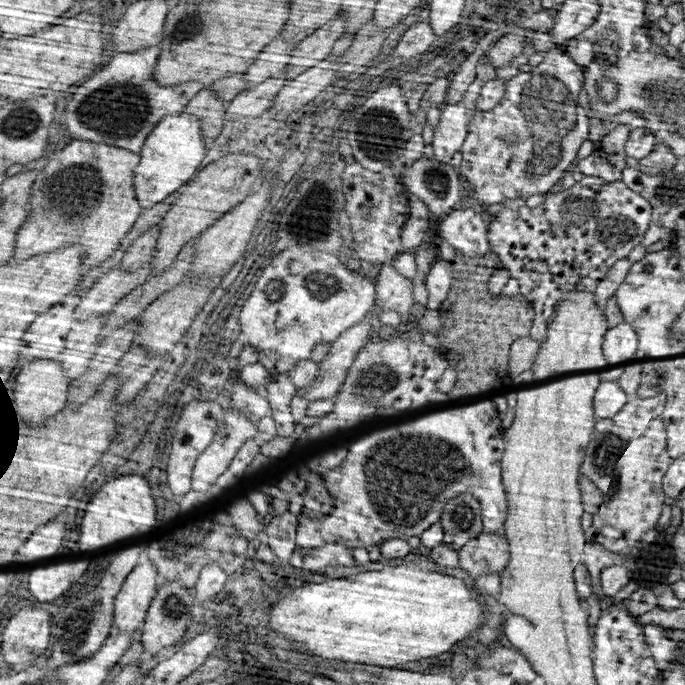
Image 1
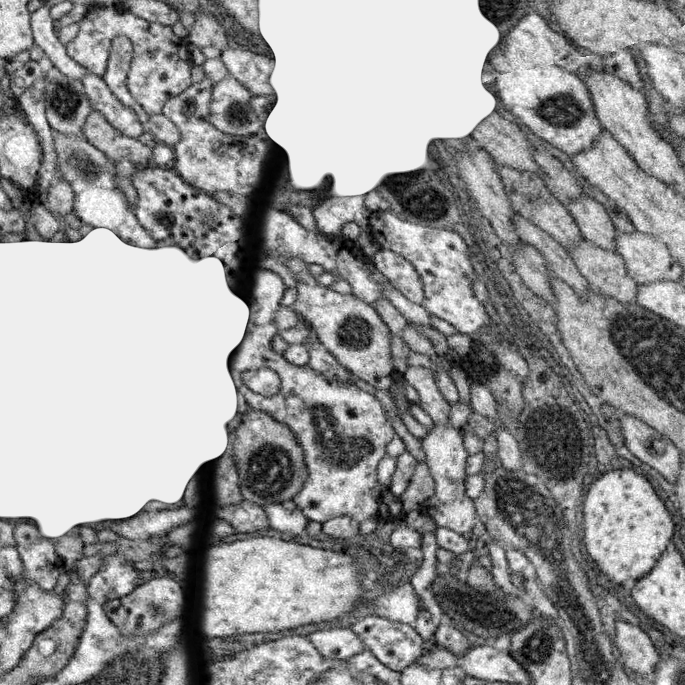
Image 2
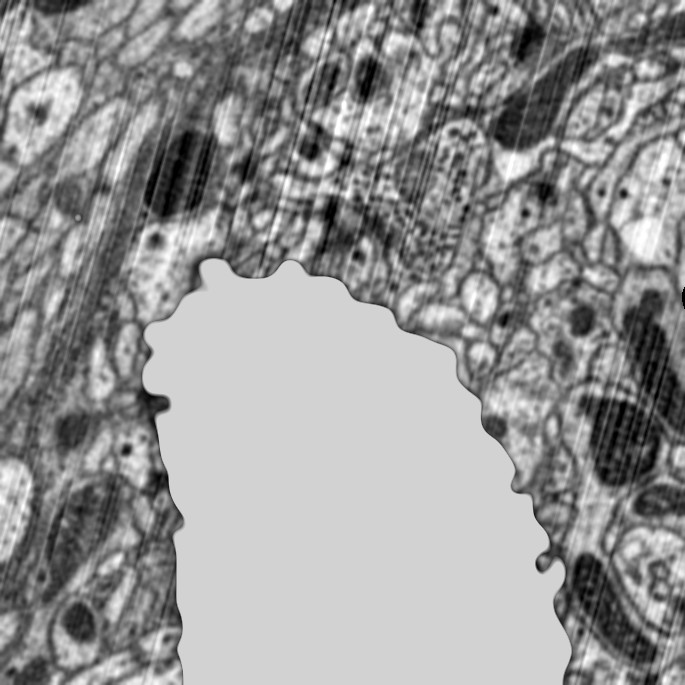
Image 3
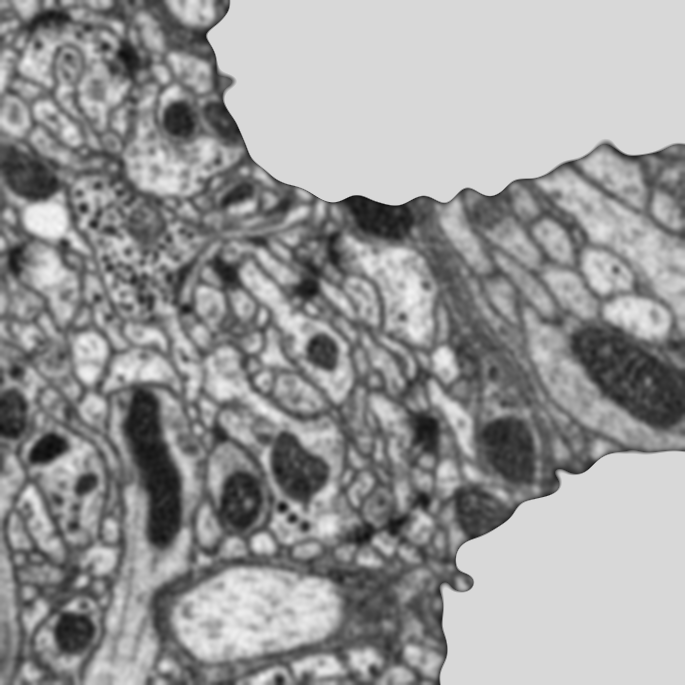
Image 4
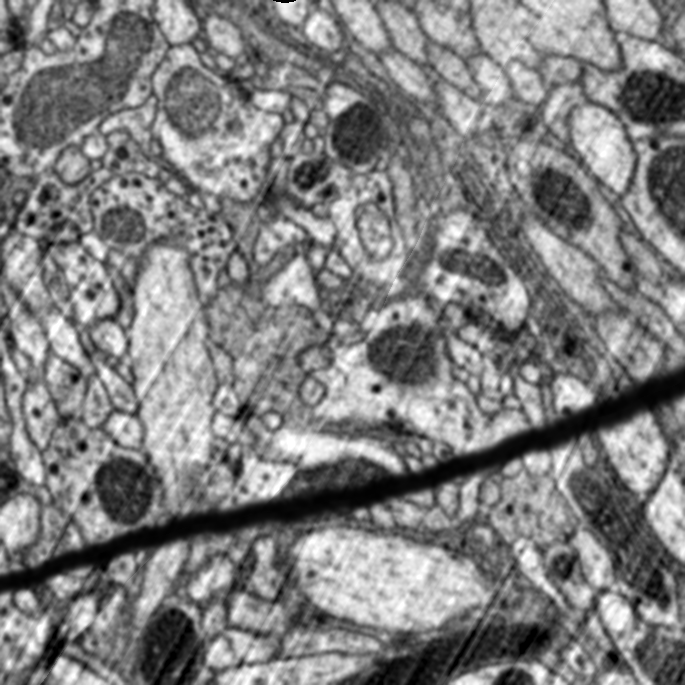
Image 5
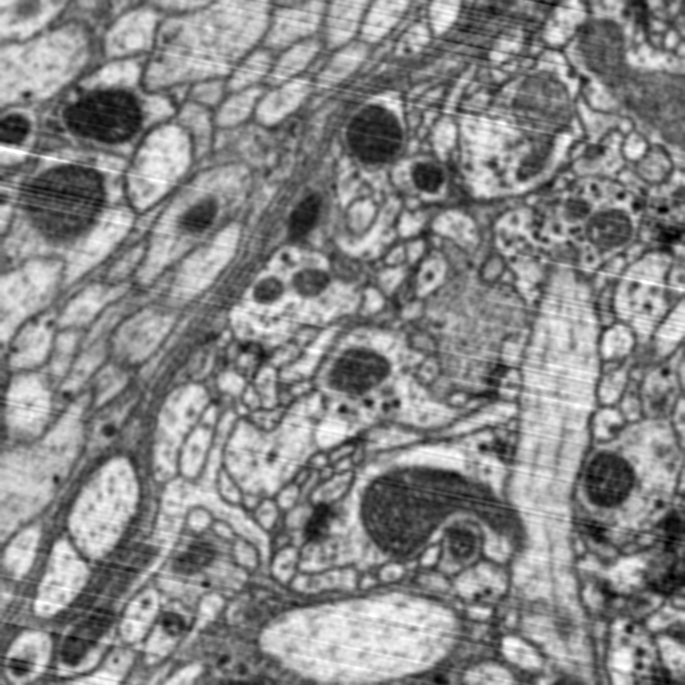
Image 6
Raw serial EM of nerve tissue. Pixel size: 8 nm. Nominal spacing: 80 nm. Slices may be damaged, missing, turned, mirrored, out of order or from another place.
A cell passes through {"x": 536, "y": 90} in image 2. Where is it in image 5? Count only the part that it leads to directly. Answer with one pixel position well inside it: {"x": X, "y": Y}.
{"x": 597, "y": 136}

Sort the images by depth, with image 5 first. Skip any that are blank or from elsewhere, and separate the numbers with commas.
5, 6, 1, 3, 4, 2

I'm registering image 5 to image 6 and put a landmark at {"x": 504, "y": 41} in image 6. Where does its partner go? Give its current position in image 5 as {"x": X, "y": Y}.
{"x": 229, "y": 38}

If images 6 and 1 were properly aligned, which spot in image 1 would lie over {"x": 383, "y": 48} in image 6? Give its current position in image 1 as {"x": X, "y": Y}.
{"x": 386, "y": 41}

